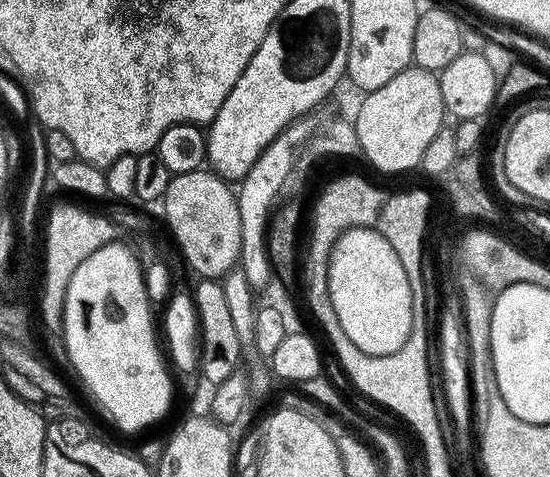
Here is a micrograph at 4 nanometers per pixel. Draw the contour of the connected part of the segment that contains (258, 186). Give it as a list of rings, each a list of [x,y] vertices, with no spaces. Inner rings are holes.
[[[305,116],[294,120],[281,131],[261,152],[260,158],[253,163],[252,169],[236,190],[236,202],[241,220],[241,252],[238,264],[241,272],[248,279],[250,288],[256,292],[263,291],[274,276],[267,250],[269,222],[278,194],[289,183],[289,172],[293,166],[295,152],[316,132],[316,125],[314,126],[312,119],[314,118]]]

